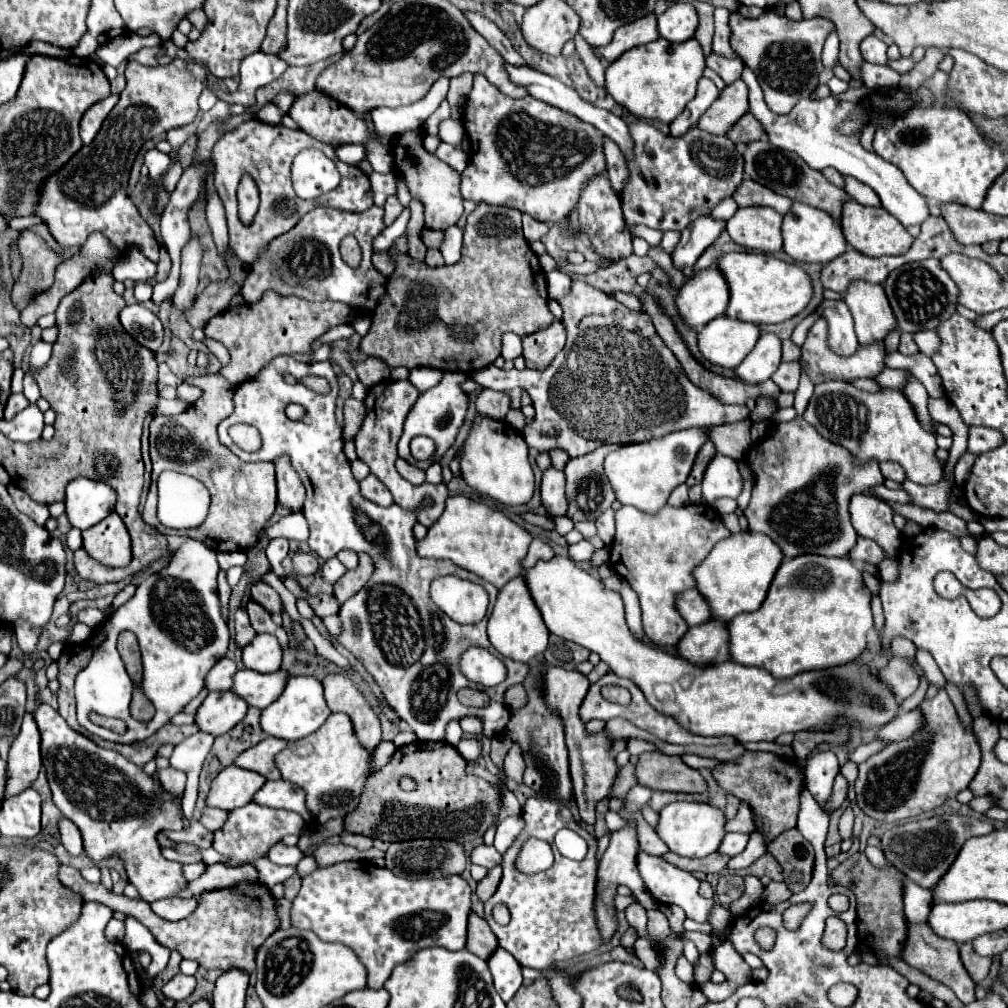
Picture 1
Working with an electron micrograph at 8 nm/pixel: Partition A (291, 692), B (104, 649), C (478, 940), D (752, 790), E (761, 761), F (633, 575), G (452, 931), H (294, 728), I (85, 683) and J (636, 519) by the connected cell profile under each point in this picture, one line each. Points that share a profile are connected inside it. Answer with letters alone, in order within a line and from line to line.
A H
B I
C
D E
F J
G

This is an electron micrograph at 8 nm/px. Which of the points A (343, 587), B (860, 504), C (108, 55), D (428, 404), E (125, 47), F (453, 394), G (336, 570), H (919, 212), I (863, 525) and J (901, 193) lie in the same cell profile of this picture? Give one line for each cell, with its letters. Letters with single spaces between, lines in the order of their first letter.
A
B I
C E
D F
G
H J

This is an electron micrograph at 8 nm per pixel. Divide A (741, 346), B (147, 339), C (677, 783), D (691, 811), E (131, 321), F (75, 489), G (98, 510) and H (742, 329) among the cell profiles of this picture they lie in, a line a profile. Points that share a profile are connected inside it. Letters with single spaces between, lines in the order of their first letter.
A H
B E
C
D
F G

